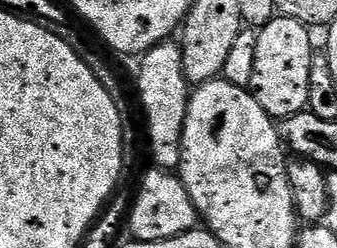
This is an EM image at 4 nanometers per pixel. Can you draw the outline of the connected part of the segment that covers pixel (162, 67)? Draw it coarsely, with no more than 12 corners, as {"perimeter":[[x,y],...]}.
{"perimeter":[[168,39],[142,54],[139,101],[160,169],[179,168],[189,86]]}

